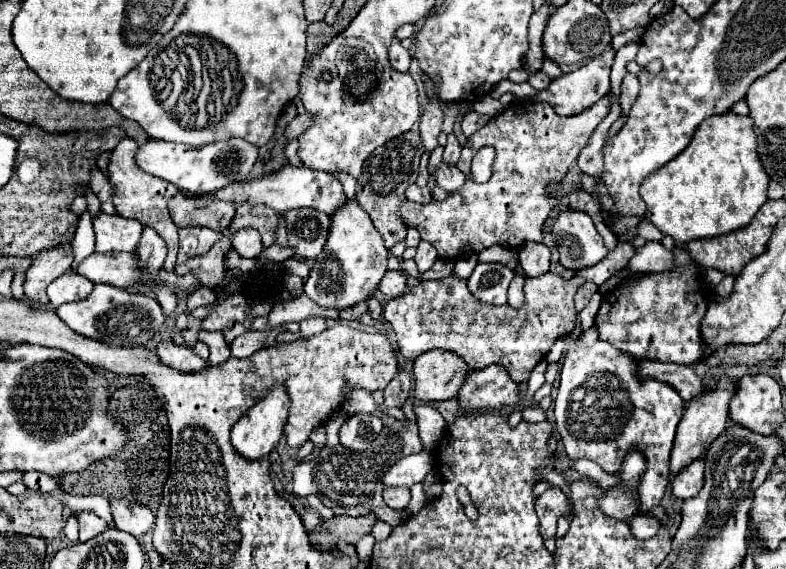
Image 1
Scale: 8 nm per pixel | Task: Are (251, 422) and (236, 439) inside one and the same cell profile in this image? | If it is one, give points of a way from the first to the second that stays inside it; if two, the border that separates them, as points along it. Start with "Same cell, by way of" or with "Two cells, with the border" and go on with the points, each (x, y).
Same cell, by way of (241, 429)

